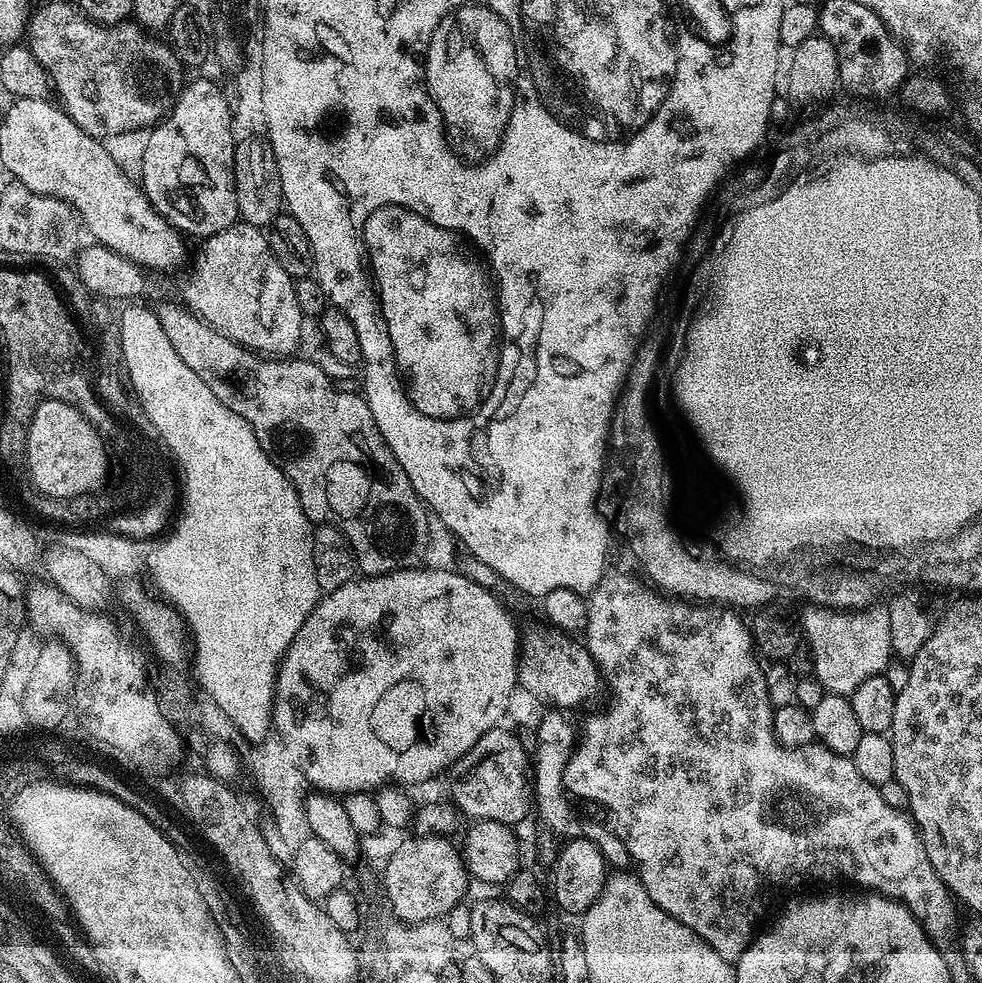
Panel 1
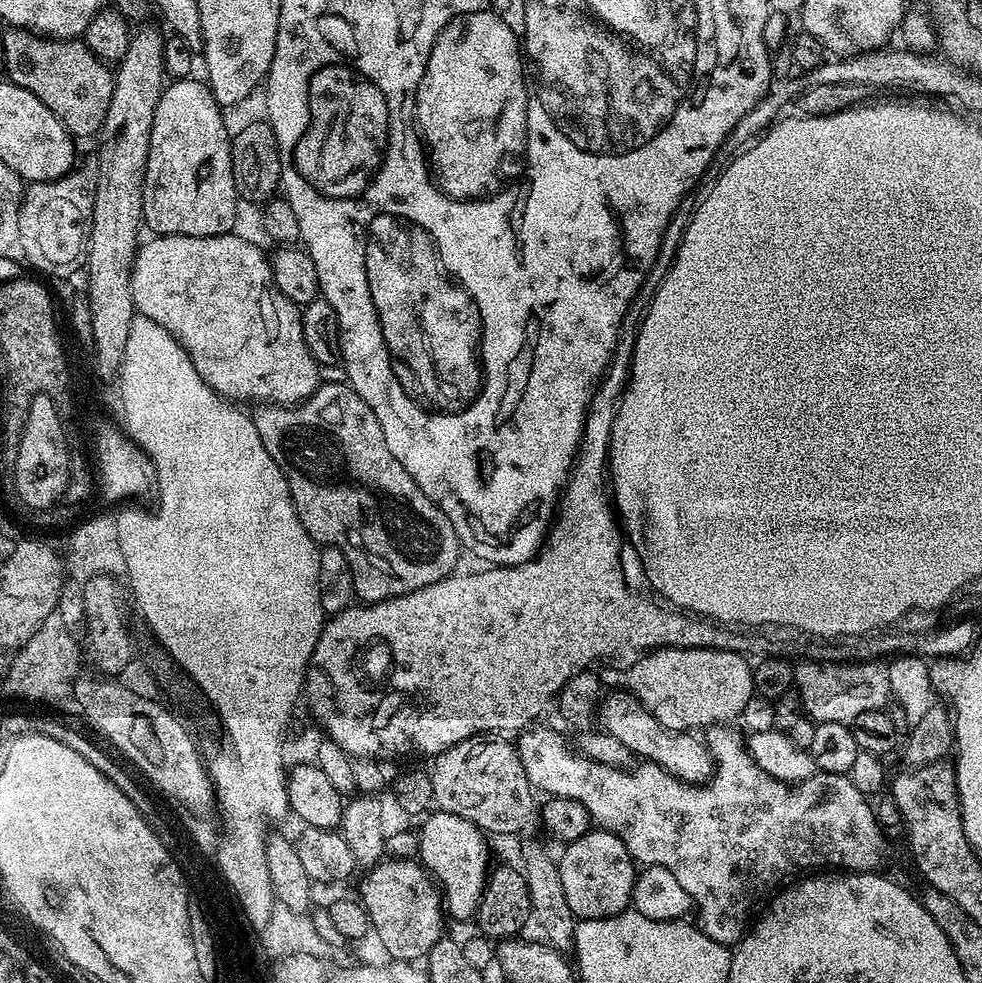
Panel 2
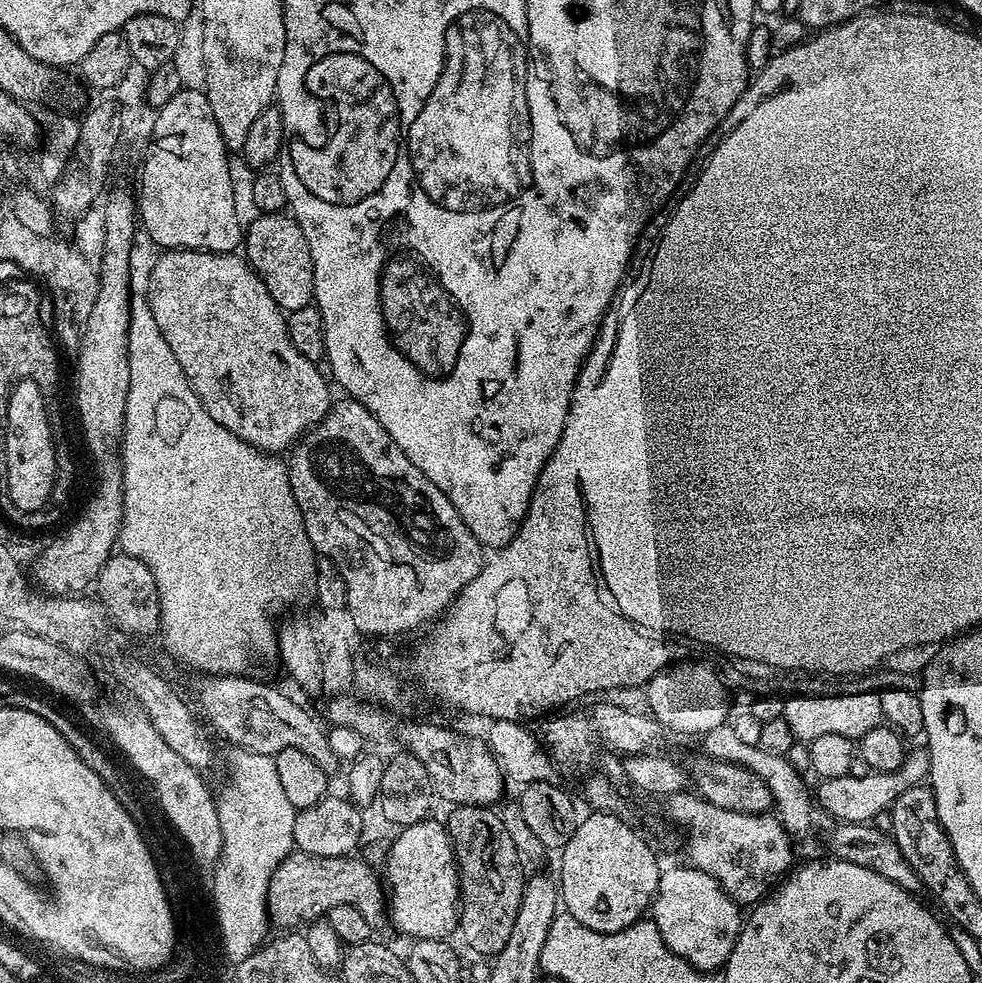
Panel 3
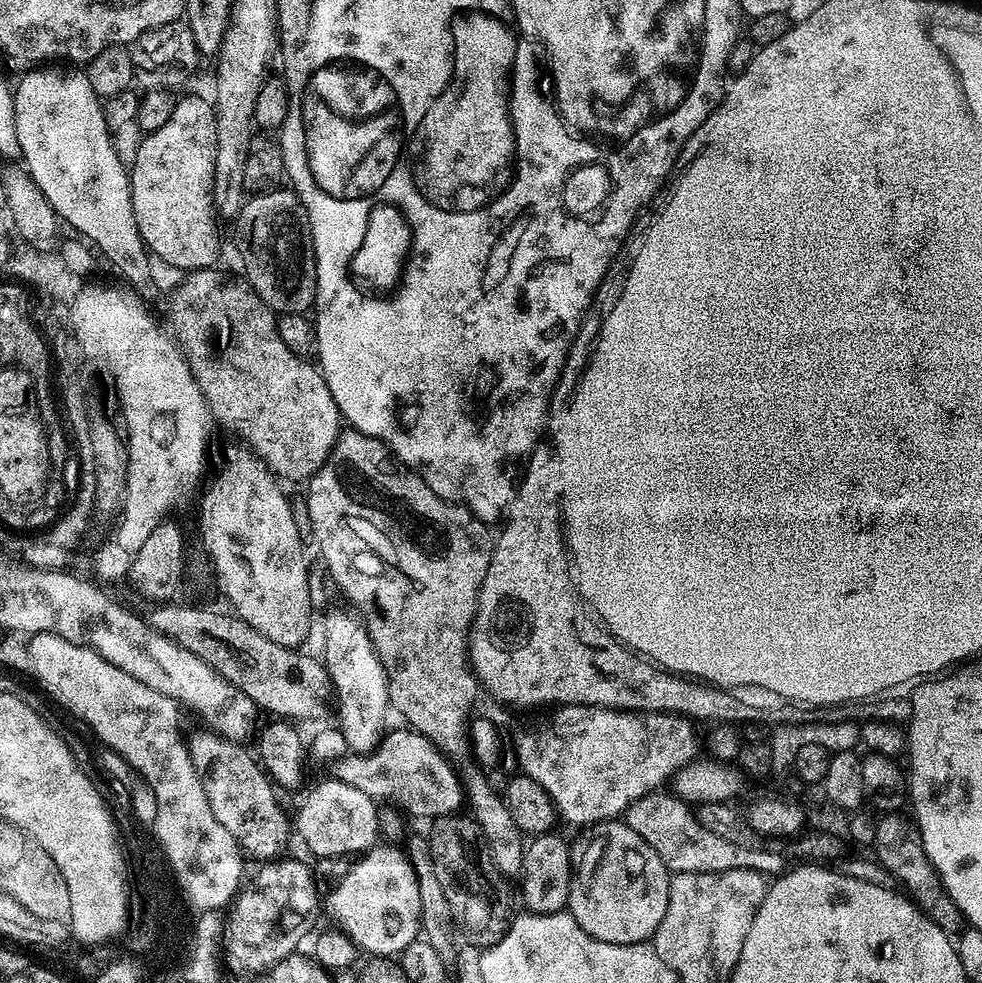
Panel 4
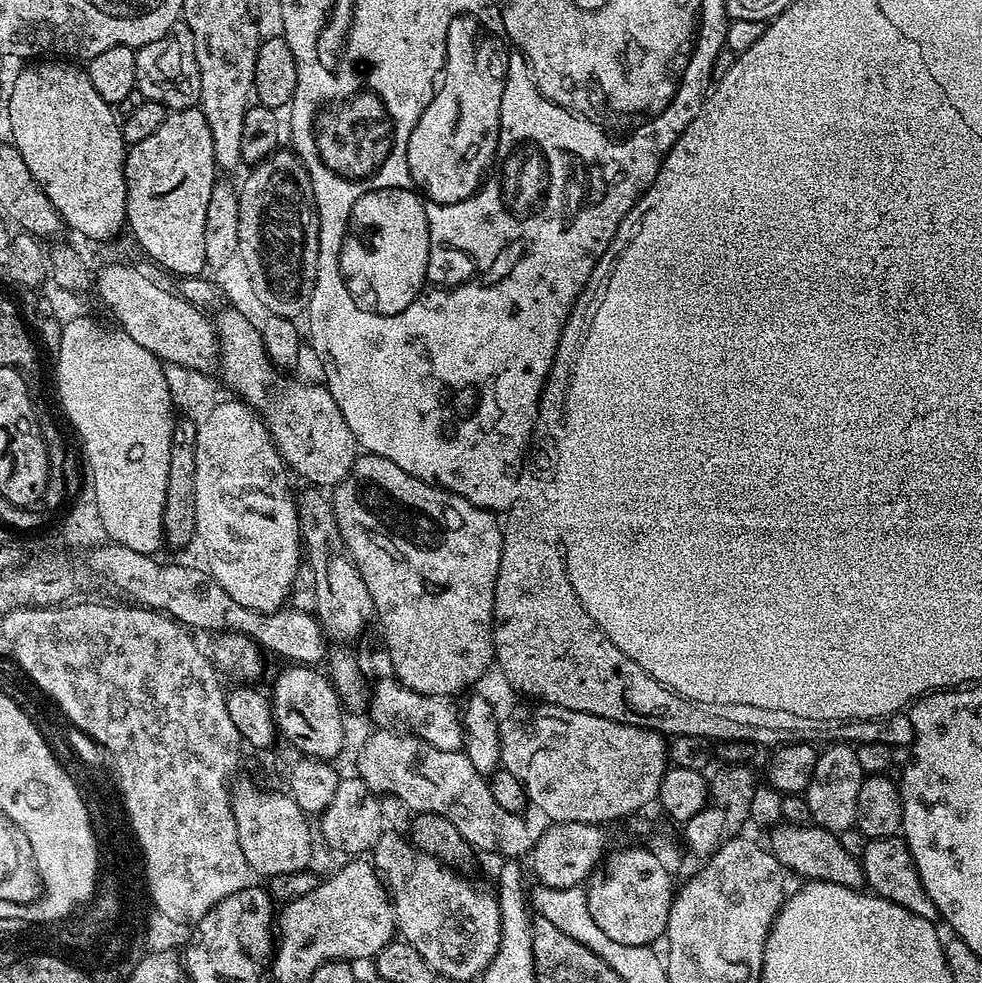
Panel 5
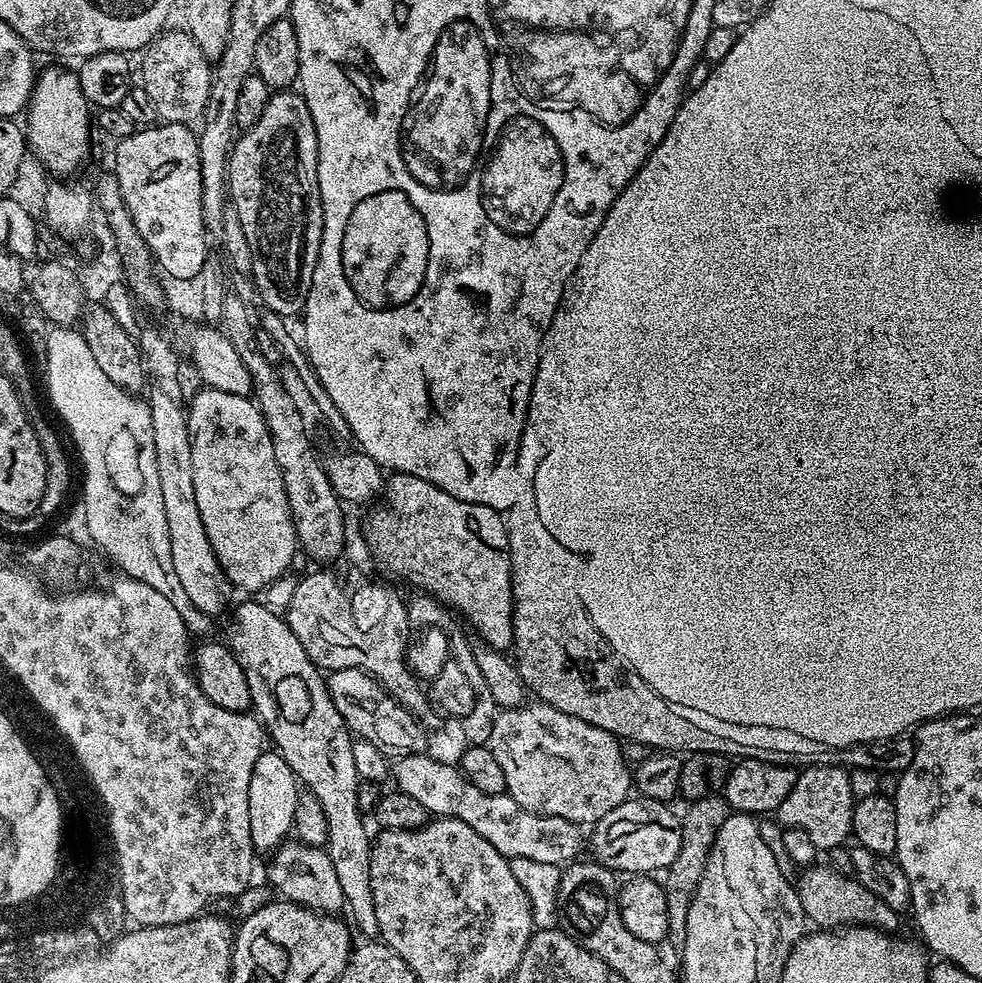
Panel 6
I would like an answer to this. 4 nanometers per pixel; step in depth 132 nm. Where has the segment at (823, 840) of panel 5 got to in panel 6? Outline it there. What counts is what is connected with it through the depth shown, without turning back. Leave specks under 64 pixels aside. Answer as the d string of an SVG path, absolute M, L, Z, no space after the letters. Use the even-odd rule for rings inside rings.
M816 862L811 866L805 867L799 873L795 886L796 893L800 895L805 917L811 923L813 920L817 929L840 930L845 926L859 926L862 928L878 928L882 932L890 933L895 933L899 929L896 927L899 926L900 920L902 920L901 913L894 911L890 906L886 906L886 902L882 902L882 898L878 898L878 894L870 894L870 890L866 890L866 886L862 886L859 880L838 871L838 869L829 866L827 863Z

